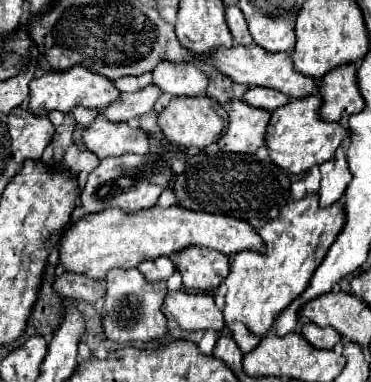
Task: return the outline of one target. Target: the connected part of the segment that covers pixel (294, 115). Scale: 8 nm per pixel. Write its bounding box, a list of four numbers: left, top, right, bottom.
[266,95,350,175]

